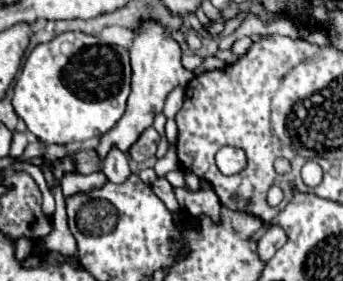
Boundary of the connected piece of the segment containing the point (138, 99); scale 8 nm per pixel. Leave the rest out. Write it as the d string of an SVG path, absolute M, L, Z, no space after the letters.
M148 21L148 23L144 23L144 27L140 27L140 31L136 33L134 43L130 47L132 93L128 97L128 107L126 107L126 113L122 115L122 119L116 123L116 127L112 127L112 131L104 133L100 143L96 145L96 153L98 153L100 161L104 161L108 151L114 147L128 155L130 147L138 141L142 131L154 123L156 109L158 109L158 113L164 109L164 101L166 101L168 93L178 85L186 87L194 79L194 73L186 71L182 67L180 55L182 55L180 45L174 39L164 37L164 29L160 27L160 23Z

